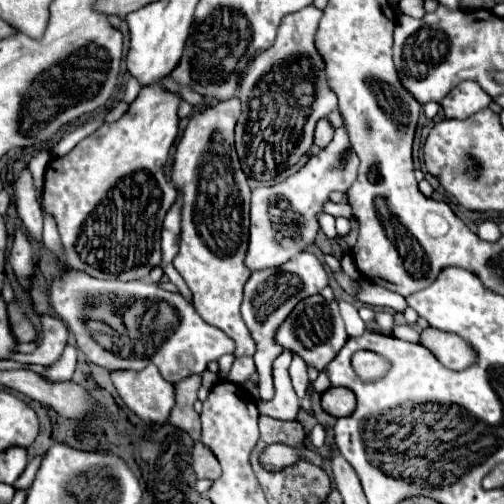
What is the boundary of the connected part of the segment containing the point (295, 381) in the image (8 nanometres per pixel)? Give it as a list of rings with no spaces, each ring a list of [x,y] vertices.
[[[293,354],[293,359],[289,368],[289,375],[292,385],[298,393],[298,397],[304,397],[308,385],[310,385],[310,379],[308,379],[308,367],[304,363],[302,357],[298,357],[297,354]]]

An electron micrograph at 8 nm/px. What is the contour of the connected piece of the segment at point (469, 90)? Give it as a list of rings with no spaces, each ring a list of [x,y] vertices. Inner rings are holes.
[[[462,81],[458,83],[444,99],[442,99],[442,109],[446,117],[450,119],[466,119],[474,115],[480,109],[486,109],[492,103],[492,97],[478,87],[474,81]]]

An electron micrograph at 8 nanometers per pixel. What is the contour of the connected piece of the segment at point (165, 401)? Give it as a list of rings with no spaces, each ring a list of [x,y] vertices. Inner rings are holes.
[[[154,365],[142,371],[112,371],[110,375],[126,407],[148,425],[158,427],[170,417],[176,403],[176,389],[162,379]]]

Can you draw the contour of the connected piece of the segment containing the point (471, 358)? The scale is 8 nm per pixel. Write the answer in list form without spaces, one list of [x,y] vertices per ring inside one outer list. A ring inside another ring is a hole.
[[[426,327],[422,331],[420,343],[428,347],[440,363],[454,371],[462,371],[474,365],[478,359],[478,353],[474,351],[474,347],[470,347],[470,343],[466,343],[466,339],[436,327]]]

